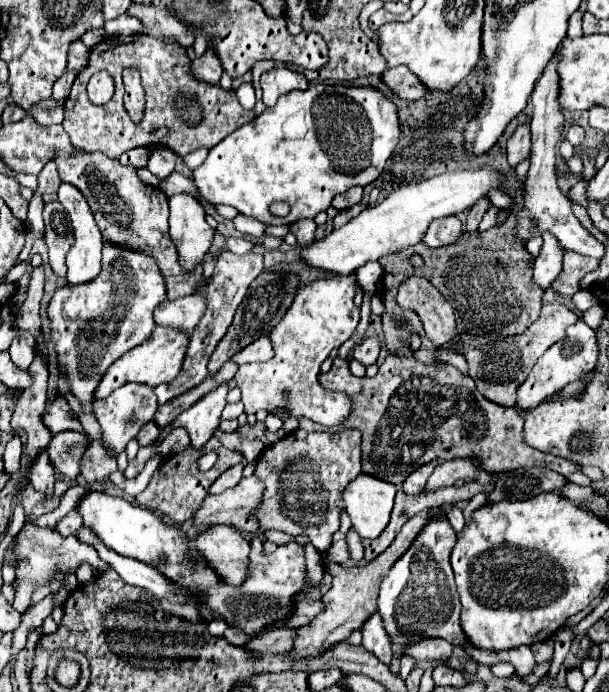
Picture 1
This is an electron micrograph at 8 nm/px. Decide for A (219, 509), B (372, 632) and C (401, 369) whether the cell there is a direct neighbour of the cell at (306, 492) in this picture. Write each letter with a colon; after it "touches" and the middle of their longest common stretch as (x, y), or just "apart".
A: touches (258, 503)
B: apart
C: touches (341, 431)

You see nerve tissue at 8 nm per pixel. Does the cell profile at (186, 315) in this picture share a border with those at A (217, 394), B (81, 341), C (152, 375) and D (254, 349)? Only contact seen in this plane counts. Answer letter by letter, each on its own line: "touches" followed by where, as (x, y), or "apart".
A: apart
B: touches (154, 309)
C: touches (174, 327)
D: apart

